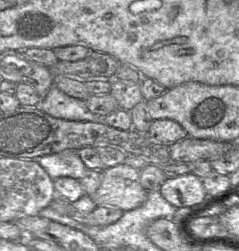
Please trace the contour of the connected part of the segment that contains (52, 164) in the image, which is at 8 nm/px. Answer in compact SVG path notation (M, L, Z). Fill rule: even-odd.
M66 149L57 154L45 155L36 160L53 179L70 177L80 180L87 167L81 160L77 150Z

